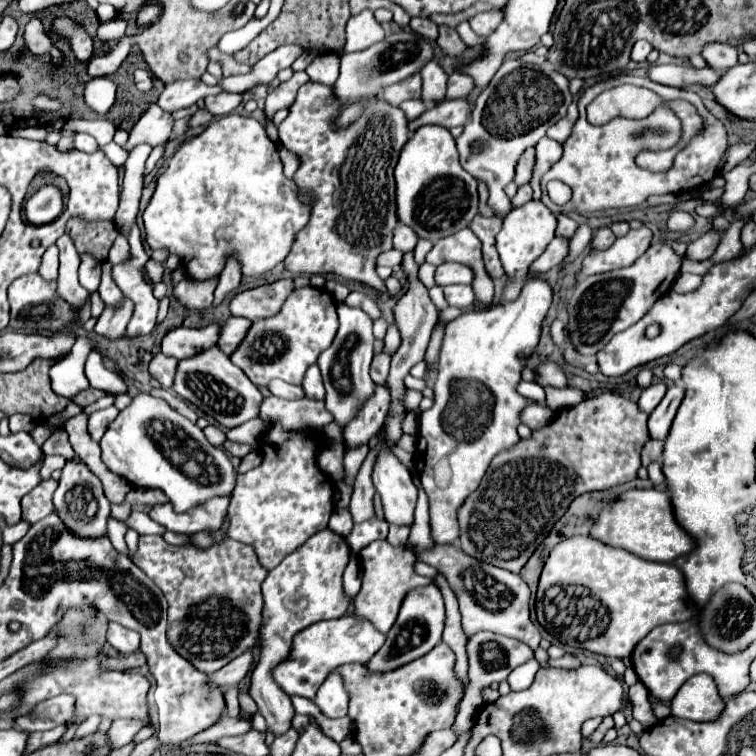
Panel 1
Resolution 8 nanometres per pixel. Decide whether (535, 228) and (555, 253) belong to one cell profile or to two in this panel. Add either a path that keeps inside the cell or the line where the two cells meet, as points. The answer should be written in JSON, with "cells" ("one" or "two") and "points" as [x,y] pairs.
{"cells":"two","points":[[530,275],[531,265],[542,255],[542,252],[545,251],[547,245],[551,243],[551,241],[556,237],[556,235]]}

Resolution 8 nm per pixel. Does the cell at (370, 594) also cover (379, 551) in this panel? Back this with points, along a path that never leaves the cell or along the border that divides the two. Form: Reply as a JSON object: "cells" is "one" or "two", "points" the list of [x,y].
{"cells":"one","points":[[382,572]]}

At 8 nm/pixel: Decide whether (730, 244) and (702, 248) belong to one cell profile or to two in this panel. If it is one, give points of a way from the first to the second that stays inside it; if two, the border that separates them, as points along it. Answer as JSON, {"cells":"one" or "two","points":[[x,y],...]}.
{"cells":"two","points":[[706,261],[707,259],[709,259],[709,257],[713,256],[713,253],[719,246],[721,233]]}

